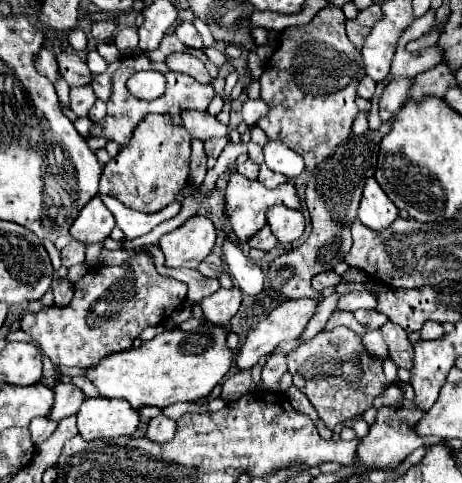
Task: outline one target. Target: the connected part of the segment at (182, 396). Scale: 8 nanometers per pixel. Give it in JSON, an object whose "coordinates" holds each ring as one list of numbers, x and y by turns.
{"coordinates":[[219,324,213,328,201,328,201,334,195,330,163,332,143,342,141,348,107,356,99,366,89,368,87,378,97,386,101,396,123,398,135,408,143,404,165,408,175,402,197,402,207,398,233,366,233,350,227,346,229,330]]}

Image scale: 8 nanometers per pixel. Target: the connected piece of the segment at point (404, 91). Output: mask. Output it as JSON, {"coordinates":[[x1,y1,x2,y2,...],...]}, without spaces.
{"coordinates":[[393,78,381,96,379,108,389,108,391,114,399,112,399,108,405,104,409,96,411,84,413,84,413,78]]}

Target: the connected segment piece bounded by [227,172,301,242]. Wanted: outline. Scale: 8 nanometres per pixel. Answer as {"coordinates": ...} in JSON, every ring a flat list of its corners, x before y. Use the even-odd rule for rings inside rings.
{"coordinates":[[231,172,229,184,227,184,227,212,231,218,231,232,239,242,247,242,249,236,253,236,259,228,265,226,267,210,275,204,283,204,287,208,297,208,297,210,301,208,301,200,299,200,299,194,297,194,293,182,283,182,277,188,269,190,263,184,259,184,257,180,247,180,239,172]]}

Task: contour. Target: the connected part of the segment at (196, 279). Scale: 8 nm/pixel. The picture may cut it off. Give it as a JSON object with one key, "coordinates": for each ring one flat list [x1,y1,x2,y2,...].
{"coordinates":[[181,268,181,270,179,270,179,280,189,286,187,298,189,298,193,304,201,302,205,296,209,296,209,294,213,294,213,292,217,292,217,290,221,288,217,278,207,278,207,276,203,276,199,270]]}

